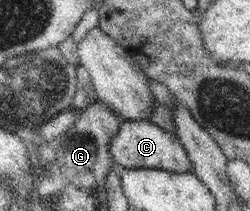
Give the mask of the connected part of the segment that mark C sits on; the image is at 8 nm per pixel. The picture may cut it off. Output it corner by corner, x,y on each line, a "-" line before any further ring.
139,119
123,122
119,131
112,137
108,148
112,160
119,168
149,168
193,173
191,160
177,135
165,131
149,120

